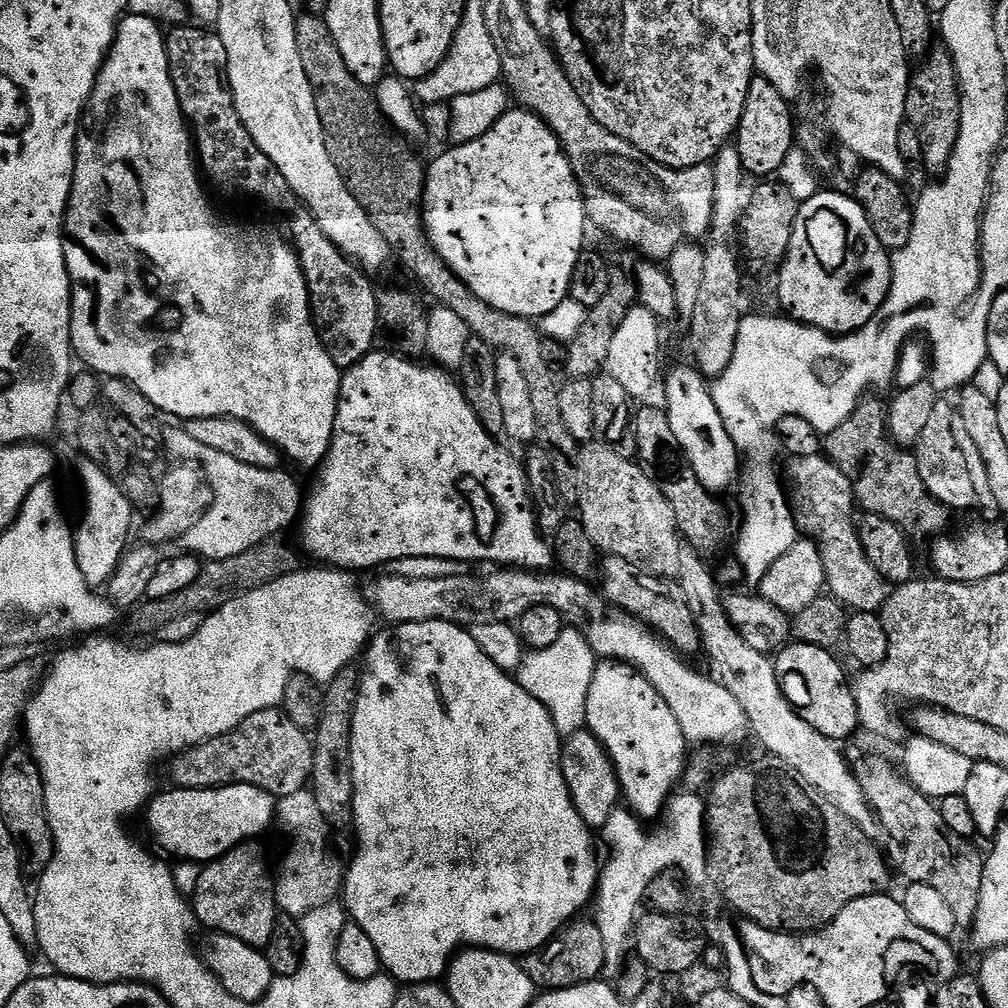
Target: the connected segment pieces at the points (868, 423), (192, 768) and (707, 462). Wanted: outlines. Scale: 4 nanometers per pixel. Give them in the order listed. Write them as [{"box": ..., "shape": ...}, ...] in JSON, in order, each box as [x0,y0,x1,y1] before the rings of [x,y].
[{"box":[823,399,953,542],"shape":[[[861,399],[850,418],[823,437],[823,455],[846,474],[855,503],[865,513],[890,518],[912,542],[928,542],[945,535],[953,513],[926,490],[915,455],[907,447],[894,443],[888,431],[885,401],[868,399]]]},{"box":[171,708,314,798],"shape":[[[280,708],[250,714],[238,727],[204,744],[179,753],[171,761],[172,784],[177,788],[219,788],[225,784],[249,784],[283,798],[309,787],[314,766],[314,744],[309,733],[291,721]]]},{"box":[664,367,738,494],"shape":[[[695,367],[667,369],[664,384],[664,400],[670,430],[676,439],[676,447],[684,454],[692,473],[713,494],[720,494],[723,488],[732,484],[732,475],[738,472],[738,453],[722,416],[718,414],[718,406],[714,406],[714,398],[706,383]]]}]

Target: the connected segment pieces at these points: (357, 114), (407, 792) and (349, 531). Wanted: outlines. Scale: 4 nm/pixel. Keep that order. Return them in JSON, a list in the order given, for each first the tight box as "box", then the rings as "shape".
[{"box":[296,14,578,453],"shape":[[[311,14],[297,15],[296,37],[306,78],[310,78],[310,86],[314,90],[318,118],[322,118],[326,150],[330,150],[330,158],[334,158],[334,166],[338,166],[350,194],[358,198],[366,214],[370,214],[372,224],[386,238],[398,260],[400,256],[401,262],[408,267],[409,274],[436,302],[464,319],[471,331],[479,339],[485,340],[491,348],[513,356],[518,366],[522,366],[526,386],[530,386],[534,418],[540,420],[539,443],[552,450],[557,448],[560,452],[575,453],[578,442],[572,437],[570,430],[562,426],[562,410],[558,406],[560,384],[544,357],[545,341],[537,325],[531,319],[511,316],[482,302],[482,298],[471,292],[434,250],[428,240],[428,233],[424,231],[425,161],[420,161],[419,154],[412,149],[415,147],[405,137],[397,134],[385,120],[373,89],[358,82],[358,78],[350,74],[346,58],[342,58],[338,42],[334,42],[330,34],[327,19]]]},{"box":[342,620,601,986],"shape":[[[431,620],[385,629],[371,637],[363,653],[364,672],[362,668],[359,673],[360,691],[356,693],[356,709],[352,711],[352,777],[356,791],[352,811],[360,849],[352,865],[349,863],[346,868],[342,904],[351,923],[360,926],[374,942],[387,975],[404,986],[430,984],[447,973],[448,965],[464,949],[488,948],[520,958],[543,948],[565,925],[577,919],[587,904],[589,907],[593,903],[601,865],[598,860],[596,862],[596,848],[592,845],[593,829],[582,822],[560,769],[562,737],[546,706],[531,696],[515,675],[494,666],[494,662],[482,654],[482,646],[474,642],[467,627]]]},{"box":[299,350,554,570],"shape":[[[373,350],[367,356],[363,356],[353,368],[347,369],[343,373],[340,382],[340,401],[336,407],[336,417],[334,418],[334,430],[332,431],[332,444],[328,447],[328,452],[324,455],[324,463],[320,465],[318,471],[315,473],[316,485],[312,488],[312,493],[307,493],[306,499],[302,504],[302,523],[299,525],[300,536],[304,539],[304,548],[313,556],[313,561],[319,562],[324,566],[331,566],[336,570],[357,570],[356,568],[380,568],[383,564],[391,565],[398,560],[405,560],[406,558],[442,558],[443,560],[454,560],[468,564],[492,564],[488,566],[511,566],[521,570],[548,570],[554,564],[554,552],[550,547],[549,541],[545,539],[538,527],[538,516],[534,511],[534,500],[530,495],[528,487],[528,477],[524,474],[524,465],[518,459],[515,460],[506,449],[499,443],[501,442],[497,437],[492,436],[482,426],[482,422],[478,422],[478,418],[474,414],[474,410],[470,406],[470,402],[466,402],[464,391],[460,389],[457,377],[449,374],[444,368],[433,366],[431,363],[420,364],[424,362],[417,362],[415,359],[399,354],[393,354],[391,351],[379,352]]]}]

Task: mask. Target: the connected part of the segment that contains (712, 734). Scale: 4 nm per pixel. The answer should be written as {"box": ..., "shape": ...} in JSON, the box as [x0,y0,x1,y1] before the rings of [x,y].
{"box":[586,618,749,746],"shape":[[[596,618],[589,623],[592,625],[586,628],[588,645],[597,657],[629,664],[631,668],[641,672],[652,683],[654,690],[658,690],[670,710],[674,710],[674,718],[678,718],[678,726],[682,726],[682,734],[689,745],[712,746],[708,744],[749,739],[748,719],[742,706],[738,706],[738,698],[734,698],[730,690],[722,687],[719,680],[708,674],[702,676],[694,669],[687,668],[680,661],[683,659],[667,643],[637,621],[631,618],[608,619]]]}

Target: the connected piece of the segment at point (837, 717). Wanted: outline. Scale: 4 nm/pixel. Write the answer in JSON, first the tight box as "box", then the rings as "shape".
{"box":[775,642,860,742],"shape":[[[799,642],[789,643],[775,653],[776,680],[793,710],[803,720],[810,722],[818,734],[833,742],[844,742],[847,736],[858,732],[860,715],[852,684],[844,677],[843,666],[832,656],[835,655],[826,648]]]}

